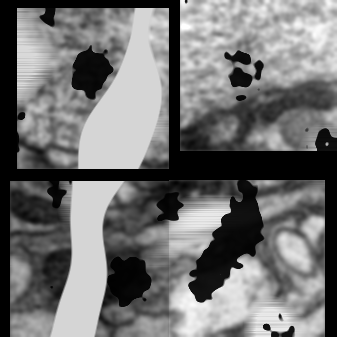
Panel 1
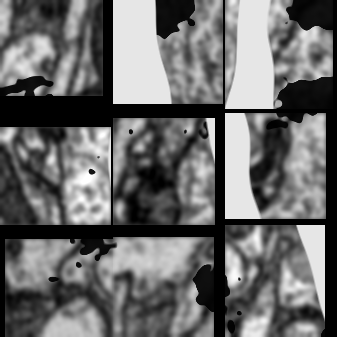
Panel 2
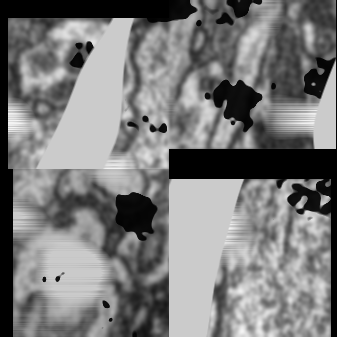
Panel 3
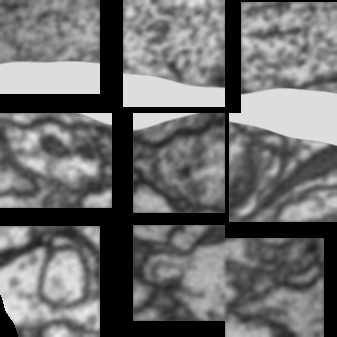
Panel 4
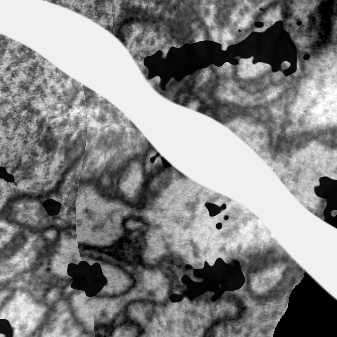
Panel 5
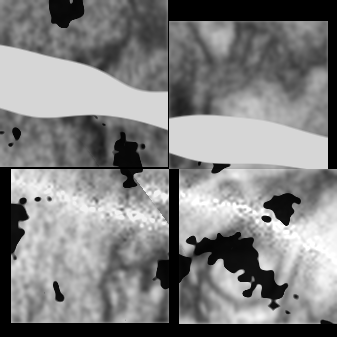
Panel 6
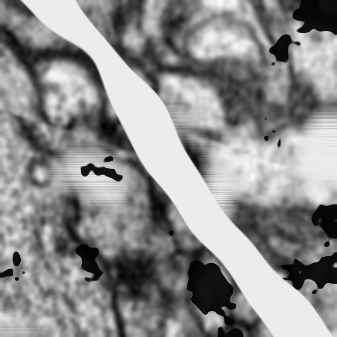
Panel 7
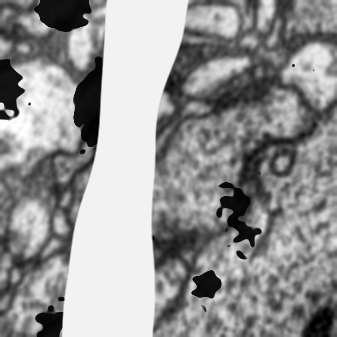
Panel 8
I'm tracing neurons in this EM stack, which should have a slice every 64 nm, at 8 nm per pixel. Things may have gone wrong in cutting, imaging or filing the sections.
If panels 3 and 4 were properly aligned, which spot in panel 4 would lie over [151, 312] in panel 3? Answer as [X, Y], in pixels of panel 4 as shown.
[204, 201]

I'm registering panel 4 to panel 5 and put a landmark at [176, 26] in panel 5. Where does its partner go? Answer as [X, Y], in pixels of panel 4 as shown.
[261, 150]

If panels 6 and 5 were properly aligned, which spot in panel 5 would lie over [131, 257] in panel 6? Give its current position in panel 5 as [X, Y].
[18, 217]

